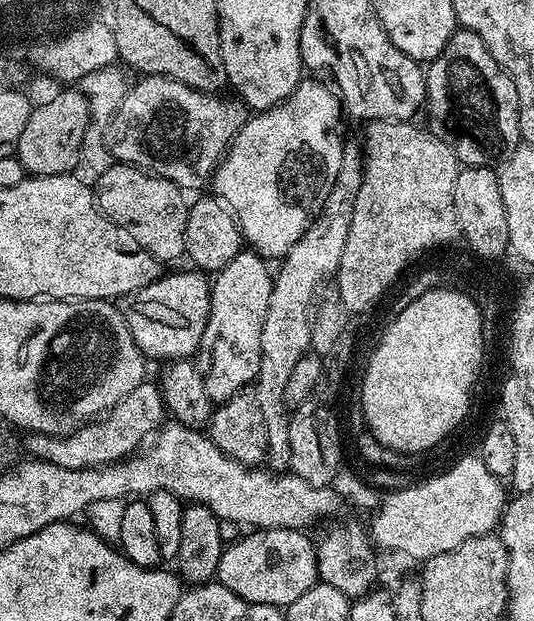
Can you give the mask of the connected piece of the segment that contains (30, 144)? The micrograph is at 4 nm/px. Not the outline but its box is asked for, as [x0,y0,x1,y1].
[16,89,88,176]

